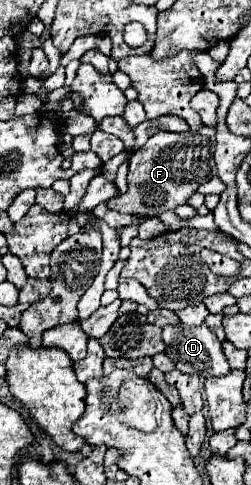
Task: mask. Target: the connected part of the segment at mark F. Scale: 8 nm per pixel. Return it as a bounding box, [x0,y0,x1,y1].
[107,125,215,217]

